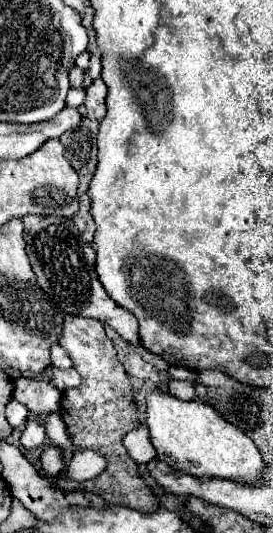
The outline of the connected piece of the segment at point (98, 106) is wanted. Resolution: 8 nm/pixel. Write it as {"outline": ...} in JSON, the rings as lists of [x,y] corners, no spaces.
{"outline":[[[95,79],[91,87],[85,89],[87,91],[87,99],[85,99],[85,111],[87,111],[87,117],[89,119],[97,119],[101,121],[107,113],[107,107],[105,107],[105,95],[107,95],[107,87],[101,79]]]}

